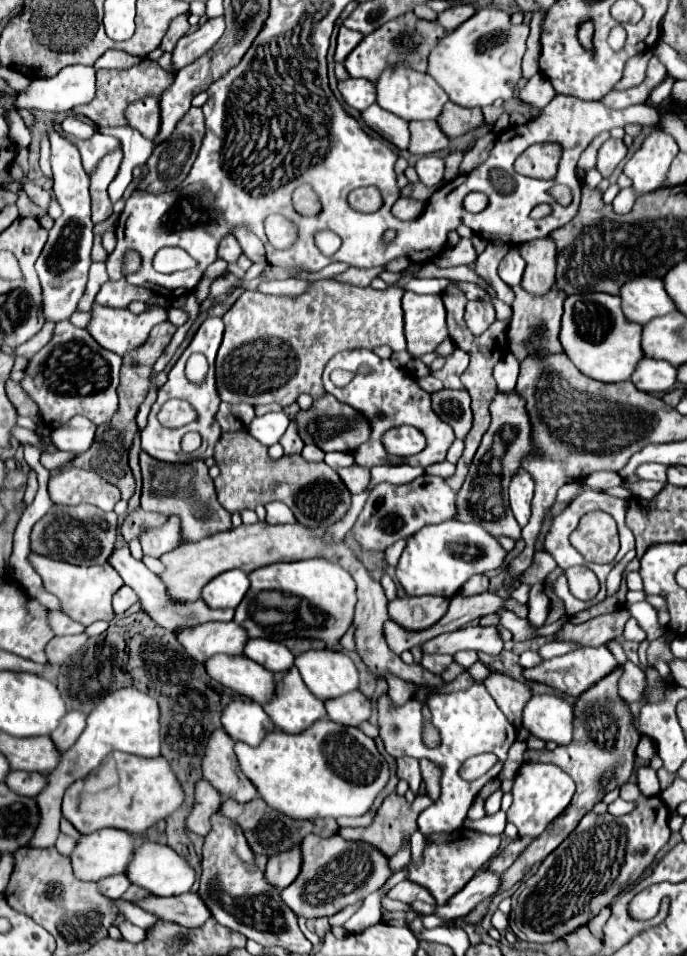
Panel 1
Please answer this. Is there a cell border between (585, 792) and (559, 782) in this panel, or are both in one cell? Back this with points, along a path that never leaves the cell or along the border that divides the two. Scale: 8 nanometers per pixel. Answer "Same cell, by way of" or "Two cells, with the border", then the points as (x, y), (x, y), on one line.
Two cells, with the border (525, 763), (555, 764), (555, 766), (559, 766), (563, 772), (571, 776), (576, 786), (575, 793), (567, 809), (562, 811), (539, 837), (534, 839)

